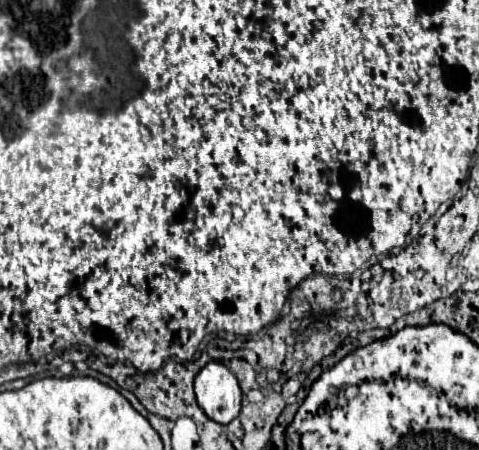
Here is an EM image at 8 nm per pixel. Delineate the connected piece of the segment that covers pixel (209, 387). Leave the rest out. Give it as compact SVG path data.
M211 360L195 378L195 396L203 412L219 422L229 424L241 412L241 388L237 376L217 360Z

